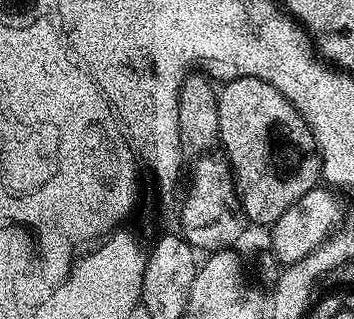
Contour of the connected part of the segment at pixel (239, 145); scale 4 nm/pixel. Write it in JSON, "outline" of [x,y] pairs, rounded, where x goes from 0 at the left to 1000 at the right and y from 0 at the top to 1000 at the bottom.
{"outline":[[[658,245],[627,260],[613,304],[613,376],[619,379],[619,458],[633,470],[638,505],[653,514],[664,552],[664,596],[675,608],[675,646],[686,680],[720,708],[760,715],[814,652],[828,652],[862,602],[904,580],[912,514],[898,480],[867,483],[833,533],[788,549],[799,520],[788,511],[788,470],[811,470],[822,445],[788,433],[799,408],[859,404],[856,367],[833,329],[771,263],[723,245]]]}

